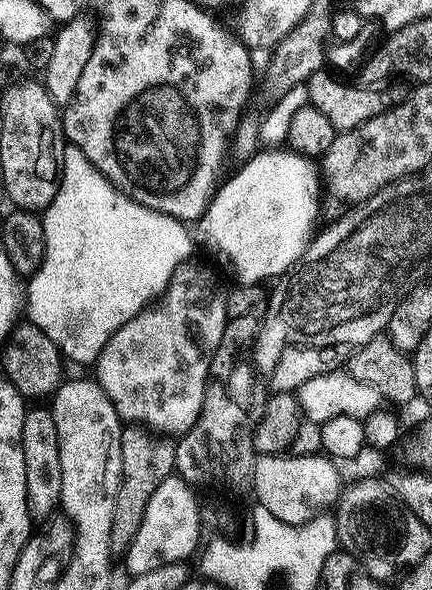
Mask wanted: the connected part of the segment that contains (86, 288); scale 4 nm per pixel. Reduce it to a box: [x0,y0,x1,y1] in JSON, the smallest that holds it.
[27,144,194,366]

